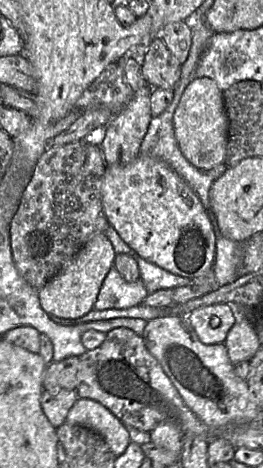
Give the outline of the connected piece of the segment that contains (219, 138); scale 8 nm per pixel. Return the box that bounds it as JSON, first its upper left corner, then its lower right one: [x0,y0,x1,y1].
[173,77,228,169]

